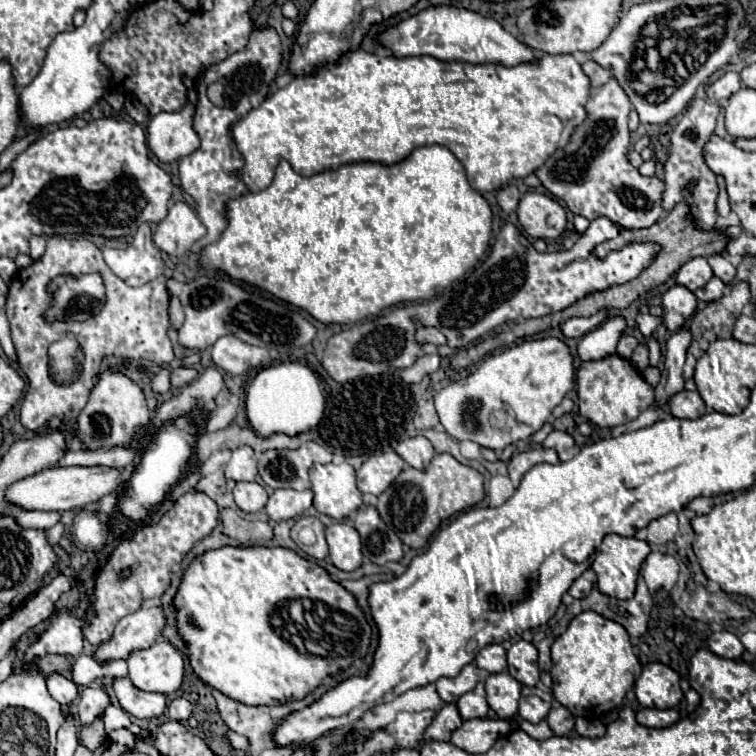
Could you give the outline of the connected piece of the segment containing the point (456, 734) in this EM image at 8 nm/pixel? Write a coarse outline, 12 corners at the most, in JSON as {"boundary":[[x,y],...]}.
{"boundary":[[469,719],[451,743],[467,753],[487,753],[511,731],[509,719]]}

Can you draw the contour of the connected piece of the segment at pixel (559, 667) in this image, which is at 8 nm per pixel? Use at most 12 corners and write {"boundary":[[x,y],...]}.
{"boundary":[[583,611],[551,645],[555,699],[619,707],[639,665],[625,627]]}

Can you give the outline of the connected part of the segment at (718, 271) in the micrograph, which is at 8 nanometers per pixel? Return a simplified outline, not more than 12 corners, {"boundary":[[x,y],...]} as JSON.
{"boundary":[[723,255],[707,257],[713,273],[725,285],[733,281],[735,267]]}

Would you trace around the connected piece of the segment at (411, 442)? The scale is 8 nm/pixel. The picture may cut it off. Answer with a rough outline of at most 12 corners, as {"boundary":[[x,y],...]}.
{"boundary":[[423,435],[401,441],[395,451],[415,469],[435,457]]}

